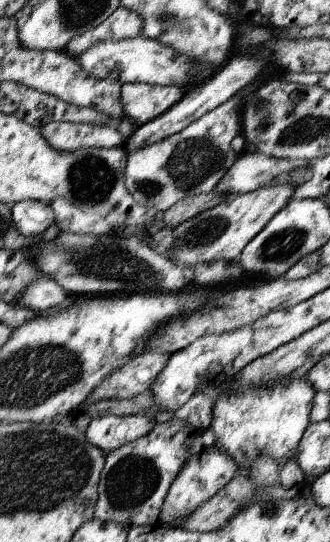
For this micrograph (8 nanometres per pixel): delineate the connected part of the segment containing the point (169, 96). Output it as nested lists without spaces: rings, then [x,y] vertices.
[[[123,83],[120,85],[120,103],[123,116],[130,118],[135,126],[144,125],[170,109],[181,100],[184,88],[175,85],[152,85],[149,83]]]

